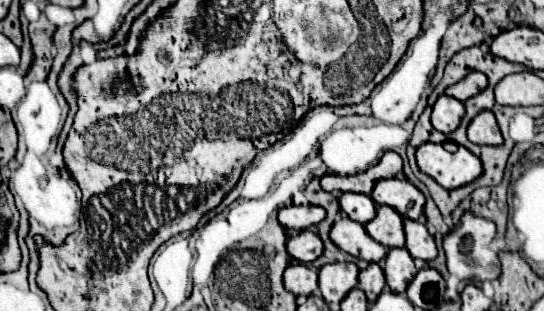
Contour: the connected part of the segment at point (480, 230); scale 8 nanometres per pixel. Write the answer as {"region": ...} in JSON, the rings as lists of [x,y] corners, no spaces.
{"region":[[[466,212],[462,216],[462,224],[458,224],[456,230],[452,230],[444,240],[444,252],[450,274],[458,276],[460,280],[480,280],[480,282],[496,280],[500,276],[500,260],[492,248],[494,236],[496,236],[494,222]]]}

